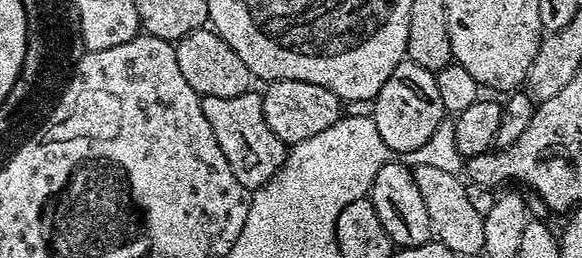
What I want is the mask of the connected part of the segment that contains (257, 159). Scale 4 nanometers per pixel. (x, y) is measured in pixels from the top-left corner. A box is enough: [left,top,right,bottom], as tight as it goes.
[201,91,288,189]

